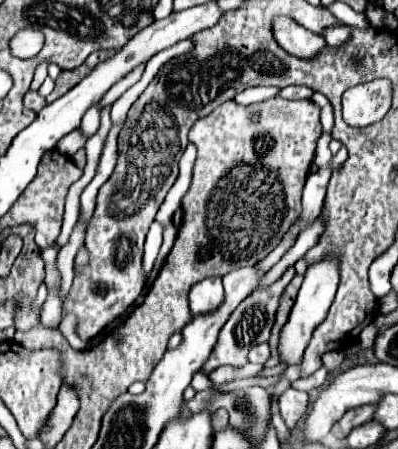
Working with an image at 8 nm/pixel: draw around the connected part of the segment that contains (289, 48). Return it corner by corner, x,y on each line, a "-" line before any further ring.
277,16
273,20
273,36
285,52
297,58
317,56
317,52
325,48
325,40
319,34
299,26
293,18
287,16

